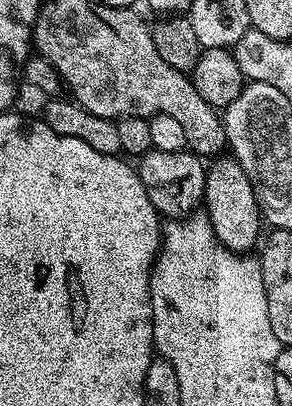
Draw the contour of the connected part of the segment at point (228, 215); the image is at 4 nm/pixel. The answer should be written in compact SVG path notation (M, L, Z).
M222 154L209 161L202 199L204 214L210 219L216 238L228 251L246 254L251 251L250 247L254 243L255 245L259 243L258 231L264 228L264 221L254 193L254 183L250 181L248 174L233 155Z

